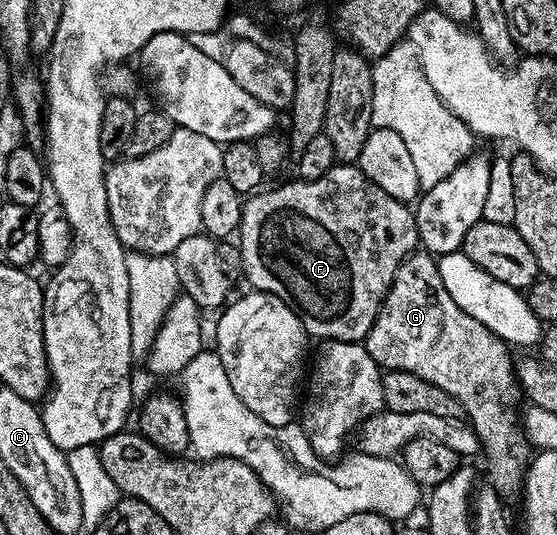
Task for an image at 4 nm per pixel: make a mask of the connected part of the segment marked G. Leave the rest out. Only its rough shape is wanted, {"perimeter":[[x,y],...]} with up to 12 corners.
{"perimeter":[[403,260],[365,340],[452,395],[510,501],[533,458],[508,344]]}

